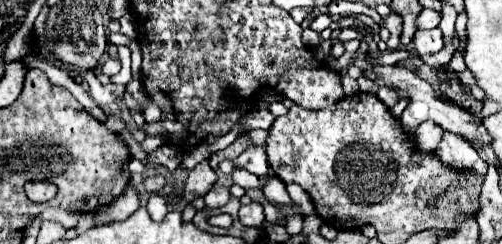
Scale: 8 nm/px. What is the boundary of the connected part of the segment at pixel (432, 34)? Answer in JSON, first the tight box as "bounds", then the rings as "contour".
{"bounds":[413,28,443,58],"contour":[[[441,28],[417,30],[415,32],[415,40],[413,40],[413,48],[415,48],[415,52],[417,52],[419,58],[423,58],[427,54],[437,54],[443,48]]]}

